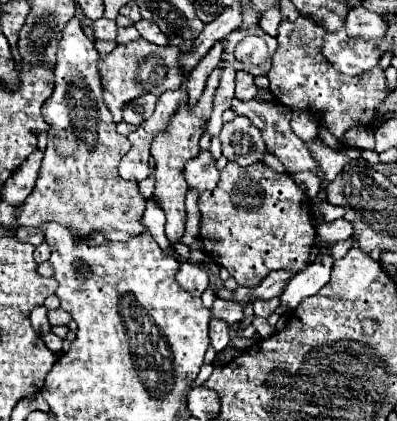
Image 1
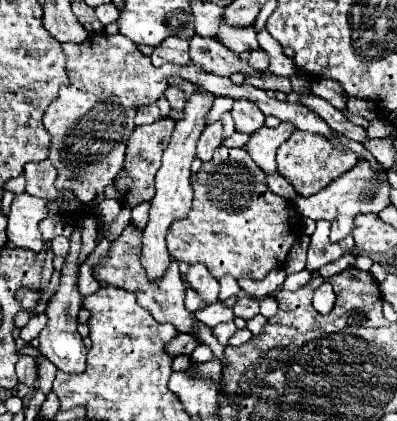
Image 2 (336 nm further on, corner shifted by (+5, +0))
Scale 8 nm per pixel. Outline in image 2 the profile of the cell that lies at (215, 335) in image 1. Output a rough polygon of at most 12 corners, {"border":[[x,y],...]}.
{"border":[[190,265],[186,283],[206,305],[218,301],[218,279],[204,265]]}

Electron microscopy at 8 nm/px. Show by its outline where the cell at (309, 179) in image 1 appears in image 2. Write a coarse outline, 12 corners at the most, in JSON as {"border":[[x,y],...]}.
{"border":[[260,127],[246,151],[264,173],[276,173],[276,151],[296,127]]}

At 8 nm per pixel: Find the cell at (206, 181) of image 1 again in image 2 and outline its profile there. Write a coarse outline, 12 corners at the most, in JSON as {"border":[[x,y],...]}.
{"border":[[208,123],[198,139],[198,159],[204,163],[222,143],[222,123]]}

